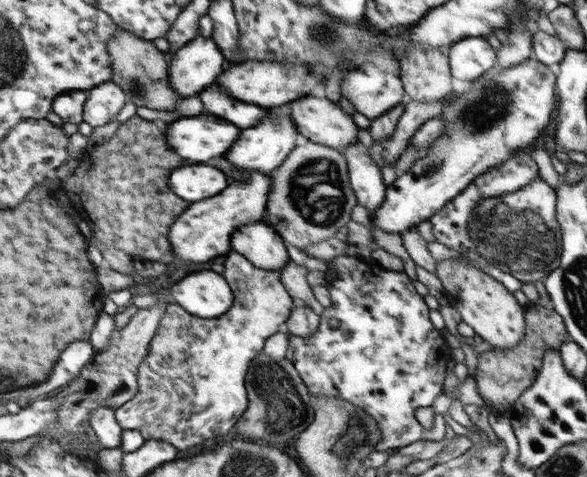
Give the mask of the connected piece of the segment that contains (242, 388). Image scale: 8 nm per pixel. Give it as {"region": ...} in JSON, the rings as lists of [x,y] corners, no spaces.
{"region":[[[229,251],[219,263],[223,265],[229,285],[237,289],[237,305],[233,313],[211,319],[200,318],[171,303],[161,316],[159,331],[152,340],[148,357],[141,363],[139,386],[141,391],[135,399],[116,411],[119,423],[126,430],[139,430],[145,440],[165,441],[177,451],[189,451],[203,445],[207,439],[217,435],[227,435],[231,427],[240,421],[243,411],[248,409],[248,369],[263,351],[269,337],[281,331],[295,309],[296,300],[291,298],[287,288],[281,283],[279,270],[257,268],[244,254]]]}

